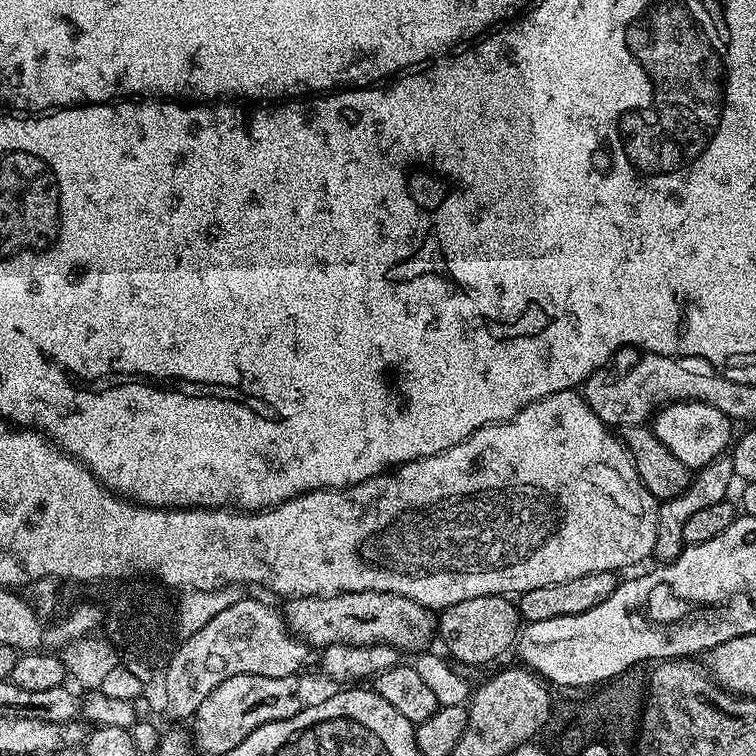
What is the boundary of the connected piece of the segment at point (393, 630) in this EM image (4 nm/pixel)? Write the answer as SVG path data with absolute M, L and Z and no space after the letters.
M340 592L336 596L297 596L283 605L282 615L288 629L305 644L316 650L329 648L331 644L389 644L401 650L423 649L428 635L434 628L428 625L429 613L410 598L389 592Z

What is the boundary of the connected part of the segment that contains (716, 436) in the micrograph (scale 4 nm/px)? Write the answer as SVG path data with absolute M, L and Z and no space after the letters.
M683 400L673 404L665 404L657 411L650 427L652 433L690 470L705 468L714 458L725 455L729 451L730 445L734 440L732 428L734 421L722 410L714 410L714 406L706 406L706 402L697 400Z

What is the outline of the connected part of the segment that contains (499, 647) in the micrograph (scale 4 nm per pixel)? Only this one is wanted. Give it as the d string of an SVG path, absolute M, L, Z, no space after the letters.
M507 595L479 596L466 598L466 602L454 602L454 606L443 609L439 613L438 636L440 632L448 647L447 655L464 664L488 664L498 659L507 648L509 651L518 639L522 621L517 605L508 600L511 599Z

